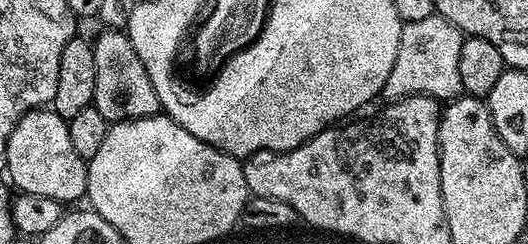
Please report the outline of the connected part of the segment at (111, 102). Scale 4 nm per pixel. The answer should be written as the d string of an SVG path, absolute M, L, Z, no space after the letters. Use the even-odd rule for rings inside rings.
M103 29L101 33L92 42L96 56L96 92L93 106L98 109L100 116L113 124L159 113L160 98L156 94L156 88L152 88L148 72L144 72L144 64L140 64L140 56L136 56L136 48L132 48L130 37L122 30Z

